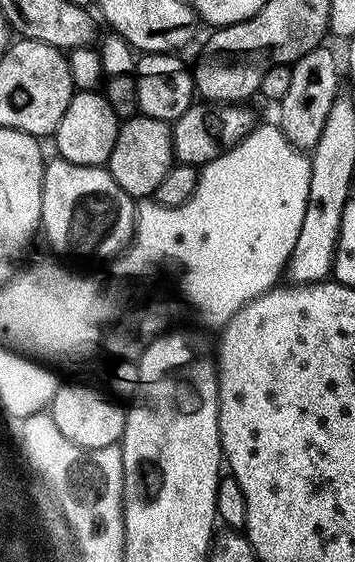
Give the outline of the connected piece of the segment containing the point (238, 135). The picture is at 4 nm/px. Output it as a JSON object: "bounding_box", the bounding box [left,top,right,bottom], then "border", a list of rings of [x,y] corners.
{"bounding_box":[171,101,257,168],"border":[[[195,101],[181,117],[173,121],[171,128],[171,154],[175,163],[188,163],[202,168],[233,145],[240,143],[257,125],[253,112],[243,103],[209,103]]]}

